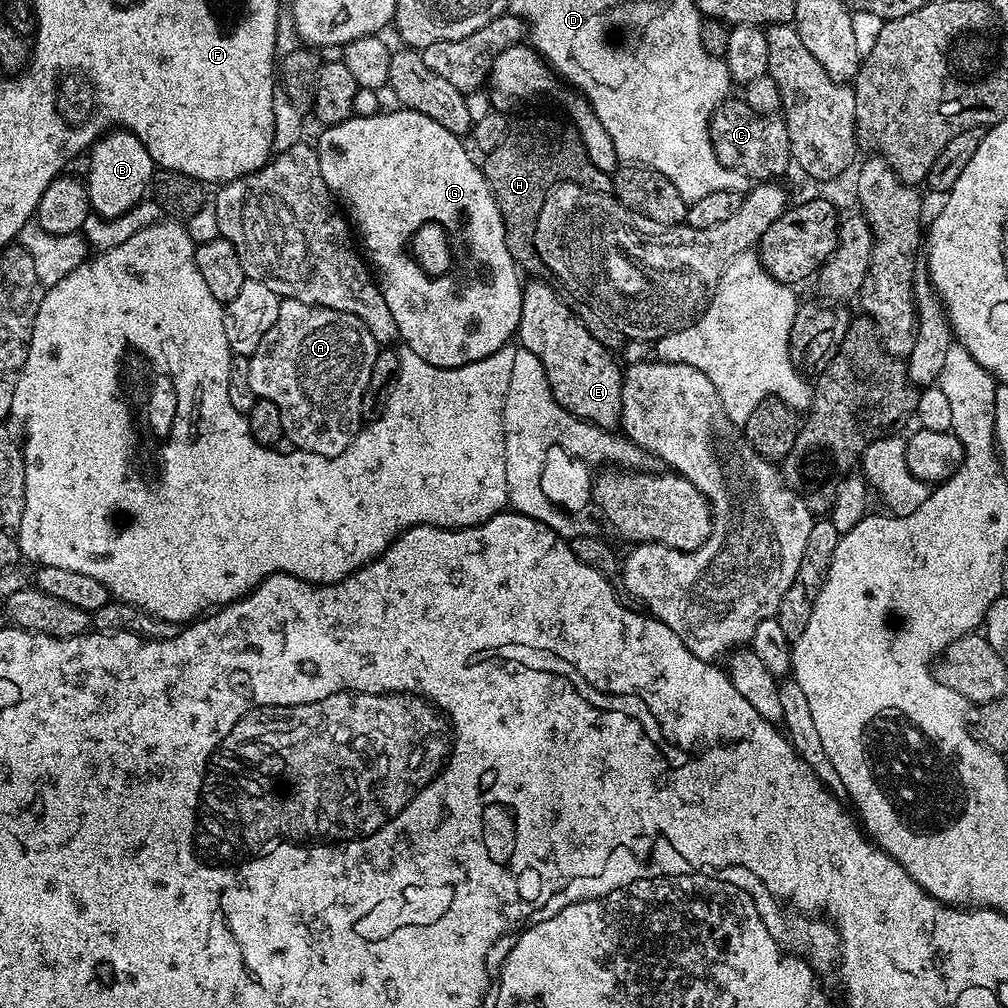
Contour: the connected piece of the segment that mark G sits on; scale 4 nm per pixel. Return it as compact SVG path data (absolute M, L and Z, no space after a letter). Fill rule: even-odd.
M401 107L400 112L382 110L376 116L351 116L340 124L329 124L323 129L320 141L315 141L316 157L322 170L322 178L332 191L333 197L342 205L355 235L364 243L363 251L368 251L367 259L378 277L378 287L382 298L386 298L386 306L390 306L390 314L394 314L396 331L399 339L418 358L430 362L430 366L439 368L461 368L470 362L478 362L509 343L508 340L517 335L522 318L522 276L516 267L514 258L510 258L510 250L506 250L506 234L502 214L496 205L494 194L484 177L484 169L472 161L473 153L466 147L465 141L454 135L446 126L438 126L434 118L426 118L426 114L412 112Z

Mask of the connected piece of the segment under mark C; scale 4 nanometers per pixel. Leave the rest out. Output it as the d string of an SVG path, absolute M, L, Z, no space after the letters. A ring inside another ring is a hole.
M729 98L718 105L712 111L710 131L712 147L720 163L739 170L745 177L748 175L752 182L775 181L783 177L793 163L787 124L779 115L755 112L744 98Z

